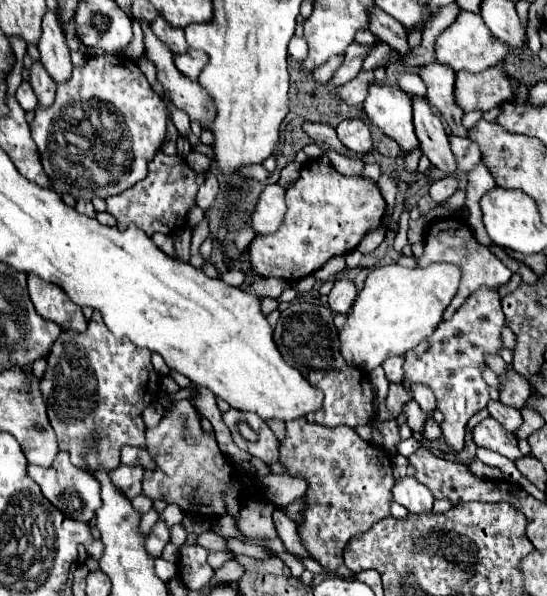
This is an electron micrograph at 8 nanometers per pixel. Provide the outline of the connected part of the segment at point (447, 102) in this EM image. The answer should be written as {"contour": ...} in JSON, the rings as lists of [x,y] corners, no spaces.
{"contour":[[[427,63],[419,67],[419,77],[427,85],[427,101],[447,121],[451,133],[465,137],[467,129],[461,125],[463,109],[455,103],[455,71],[441,63]]]}

